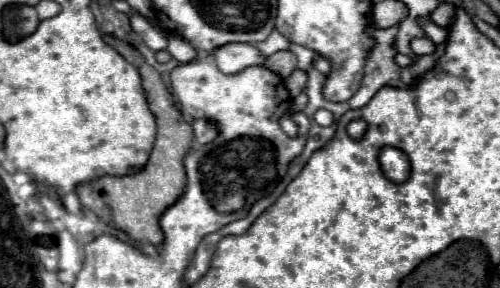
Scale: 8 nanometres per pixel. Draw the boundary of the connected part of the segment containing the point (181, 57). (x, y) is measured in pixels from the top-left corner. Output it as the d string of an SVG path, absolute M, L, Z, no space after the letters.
M175 35L169 37L169 53L179 63L189 63L197 57L197 49L193 45L187 45L187 41L183 41L181 37L175 37Z

